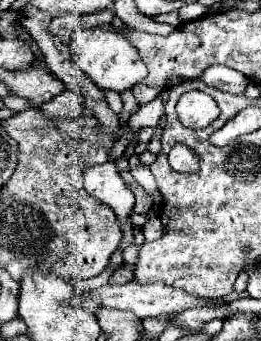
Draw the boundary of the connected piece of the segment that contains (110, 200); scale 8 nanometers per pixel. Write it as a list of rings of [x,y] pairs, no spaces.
[[[114,162],[90,166],[84,172],[84,186],[90,196],[98,198],[100,202],[108,204],[114,210],[116,218],[120,220],[122,232],[132,230],[130,214],[134,208],[134,194],[128,190],[124,180],[120,178]]]

